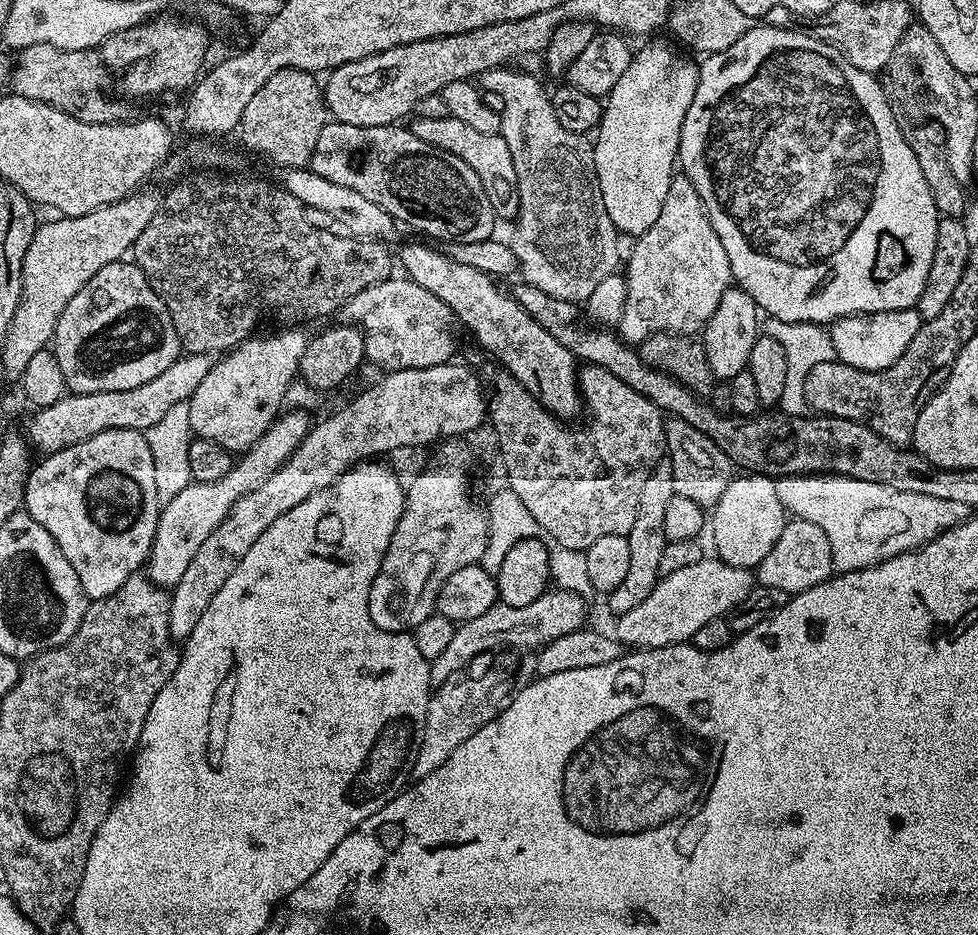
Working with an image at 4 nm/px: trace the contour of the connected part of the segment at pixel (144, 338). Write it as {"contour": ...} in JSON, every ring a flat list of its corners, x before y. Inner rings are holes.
{"contour":[[127,259,102,266,62,310,51,351,62,366,64,387,69,393,94,394,106,390,134,390,150,378,158,378,166,366,182,355,170,310,154,294,146,274]]}

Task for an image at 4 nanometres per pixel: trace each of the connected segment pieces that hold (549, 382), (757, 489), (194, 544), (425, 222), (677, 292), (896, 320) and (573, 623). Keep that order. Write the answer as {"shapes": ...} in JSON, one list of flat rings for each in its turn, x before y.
{"shapes":[[[412,242,401,248,400,256,398,252,398,262,399,265,401,262,406,270,405,275,414,282,418,282,430,294,434,294,436,298,441,299,451,310,453,317,459,323,461,321,465,328,476,337,477,342,500,363,503,371,510,373,531,396,535,396,537,402,547,412,565,422,575,421,572,419,579,412,582,412,582,397,578,379,578,361,572,355,572,352,566,350,566,346,562,346,562,342,558,342,558,338,547,334,546,330,539,326,530,314,527,314,513,295,502,292,495,285,497,283,493,280,493,277,472,268,472,266,451,260,448,256,444,256,437,247,430,246,420,242]],[[740,474,726,486,722,498,710,509,710,532,716,547,715,559,735,568,754,570,774,550,774,542,782,534,786,513,782,498,778,498,776,480,759,474]],[[288,412,277,418,270,430,266,430,266,434,262,434,262,438,258,438,258,442,254,442,254,446,233,463,230,474,218,478,218,482,190,483,186,490,167,500,161,507,154,542,146,561,146,575,152,583,165,590,176,587,182,574,186,574,186,566,190,566,190,558,194,558,202,542,206,542,218,526,222,526,232,507,246,494,258,490,258,486,277,472,294,450,298,450,310,427,309,420,302,415,300,412]],[[329,122,322,134,318,134,310,168,330,182,358,190,401,225,409,224,433,236,436,242,490,240,498,225,496,211,490,206,490,198,486,198,486,190,482,190,482,182,478,182,478,174,462,158,422,142,408,126,350,126]],[[683,174,673,175,670,190,666,190,666,202,662,202,662,210,658,214,654,226,635,237,632,253,627,253,628,269,622,272,626,282,626,306,622,310,622,318,618,325,618,335,625,344,639,346,643,340,650,338,655,332,682,332,696,334,704,327,704,323,714,314,722,294,733,283,730,270,730,258,726,258,726,246,722,246,722,238,714,230,710,218,706,214,706,206,694,190,694,182]],[[915,308,889,312,859,312,856,316,841,316,830,325,836,359,841,364,849,364,867,372,886,370,886,366,894,366,894,362,898,362,898,358,906,354,906,346,910,346,914,334,918,334,921,323,920,314]],[[563,590,543,592,534,602,530,602,530,606,506,606,497,602,490,606,490,610,486,610,486,614,470,618,470,622,459,625,444,653,438,654,438,658,430,661,430,678,433,685,446,684,459,677,463,673,460,671,471,660,478,659,483,652,492,652,495,648,504,647,539,650,554,638,562,638,562,634,570,634,585,627,584,603,585,597]]]}

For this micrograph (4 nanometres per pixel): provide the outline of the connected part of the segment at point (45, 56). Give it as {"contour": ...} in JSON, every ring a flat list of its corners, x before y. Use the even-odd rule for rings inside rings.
{"contour":[[35,44,15,57,10,88,17,96,46,102,87,124,115,124,125,119,125,101,115,100,108,93,108,80,110,73,95,48,62,50,58,46]]}

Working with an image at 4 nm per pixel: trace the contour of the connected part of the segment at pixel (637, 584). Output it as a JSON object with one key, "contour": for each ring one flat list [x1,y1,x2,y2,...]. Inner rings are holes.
{"contour":[[665,458,656,463,654,470,650,470,650,478,646,478,646,483,642,485,638,514,634,517,634,526,627,534,630,542,630,567,625,580,606,596,608,608,612,611,613,617,626,614,626,610,634,610,634,606,639,606,649,596,650,590,654,590,654,586,659,582,662,550,669,541,664,537,662,521,666,515,666,505,670,503,670,498,675,496,677,494,674,490,672,464]]}

